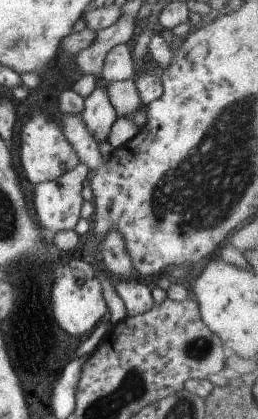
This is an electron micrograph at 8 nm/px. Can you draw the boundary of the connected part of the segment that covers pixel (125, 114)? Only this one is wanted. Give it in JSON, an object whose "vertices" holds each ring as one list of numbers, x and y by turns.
{"vertices":[[139,62,131,79,113,82,106,88,116,118,130,118,140,107,143,107,134,86,134,80,142,70,143,64]]}

